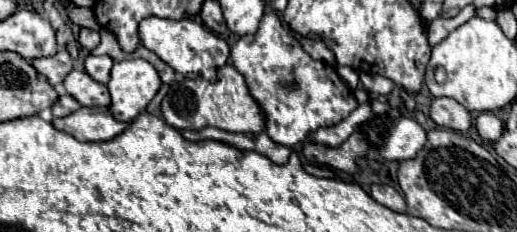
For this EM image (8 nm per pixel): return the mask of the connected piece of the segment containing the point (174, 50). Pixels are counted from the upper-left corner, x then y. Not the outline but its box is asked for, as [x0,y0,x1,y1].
[139,16,229,82]

